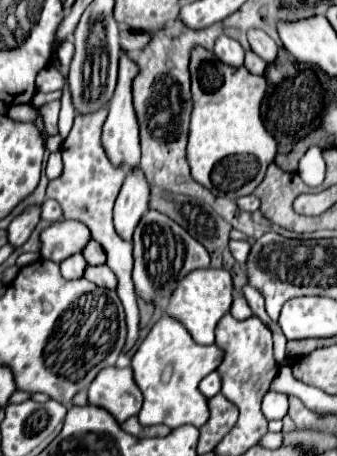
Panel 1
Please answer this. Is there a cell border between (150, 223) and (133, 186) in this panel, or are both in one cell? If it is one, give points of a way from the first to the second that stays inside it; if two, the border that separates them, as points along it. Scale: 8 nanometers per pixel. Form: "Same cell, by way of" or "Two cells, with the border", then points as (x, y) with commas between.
Two cells, with the border (132, 241), (137, 224), (139, 224), (141, 218), (144, 216), (144, 213), (147, 213), (149, 209)

